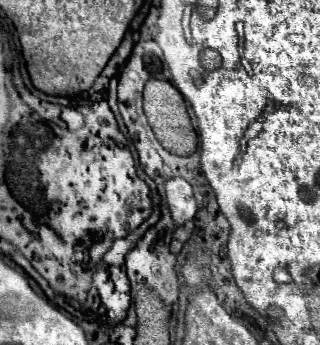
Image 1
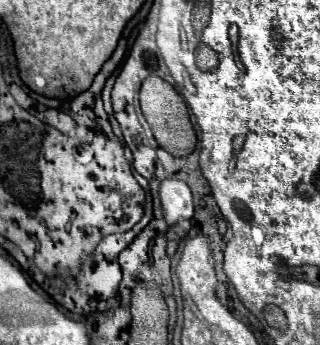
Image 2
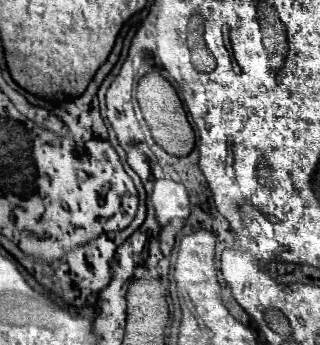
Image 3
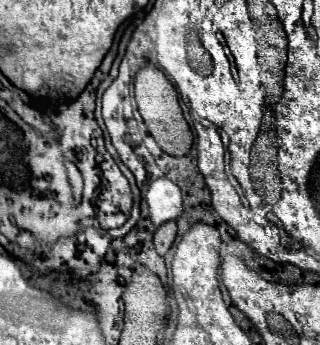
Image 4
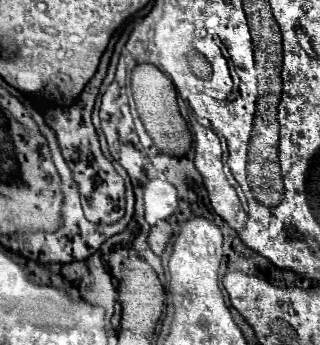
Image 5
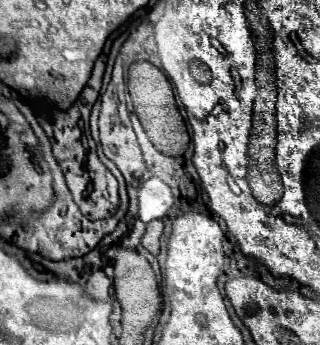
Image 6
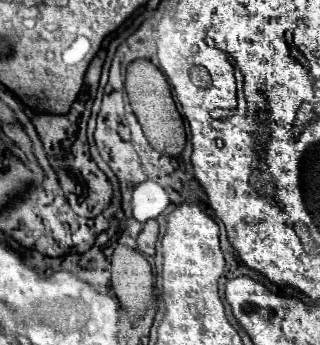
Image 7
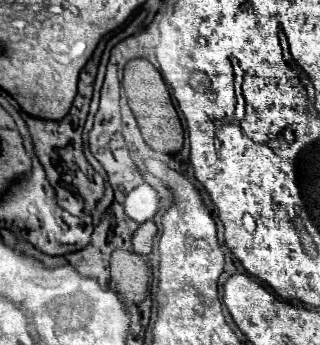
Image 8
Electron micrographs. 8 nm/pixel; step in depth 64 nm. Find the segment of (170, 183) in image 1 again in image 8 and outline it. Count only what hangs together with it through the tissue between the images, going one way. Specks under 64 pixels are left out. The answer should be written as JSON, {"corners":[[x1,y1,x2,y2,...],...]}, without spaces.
{"corners":[[140,184,132,192,128,192,124,198,126,216,130,216,138,224,154,218,156,210,158,210,158,194,148,184]]}

